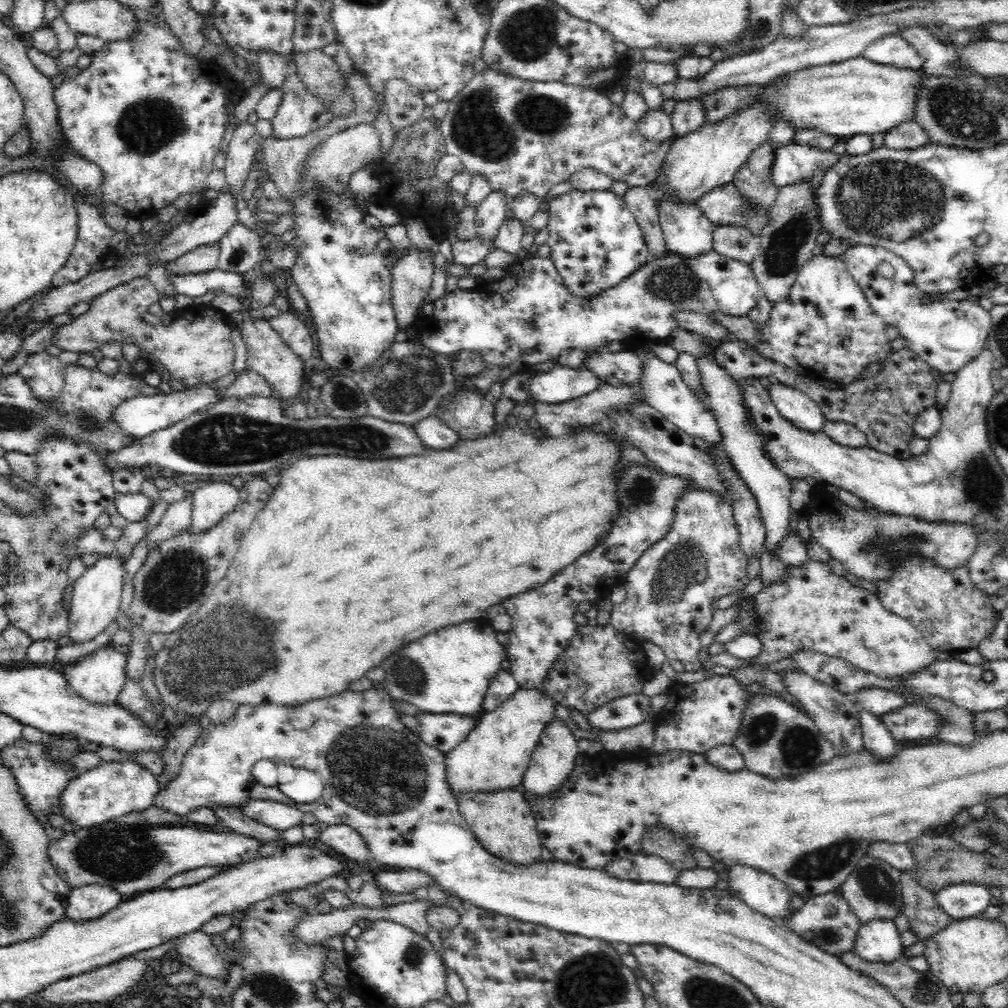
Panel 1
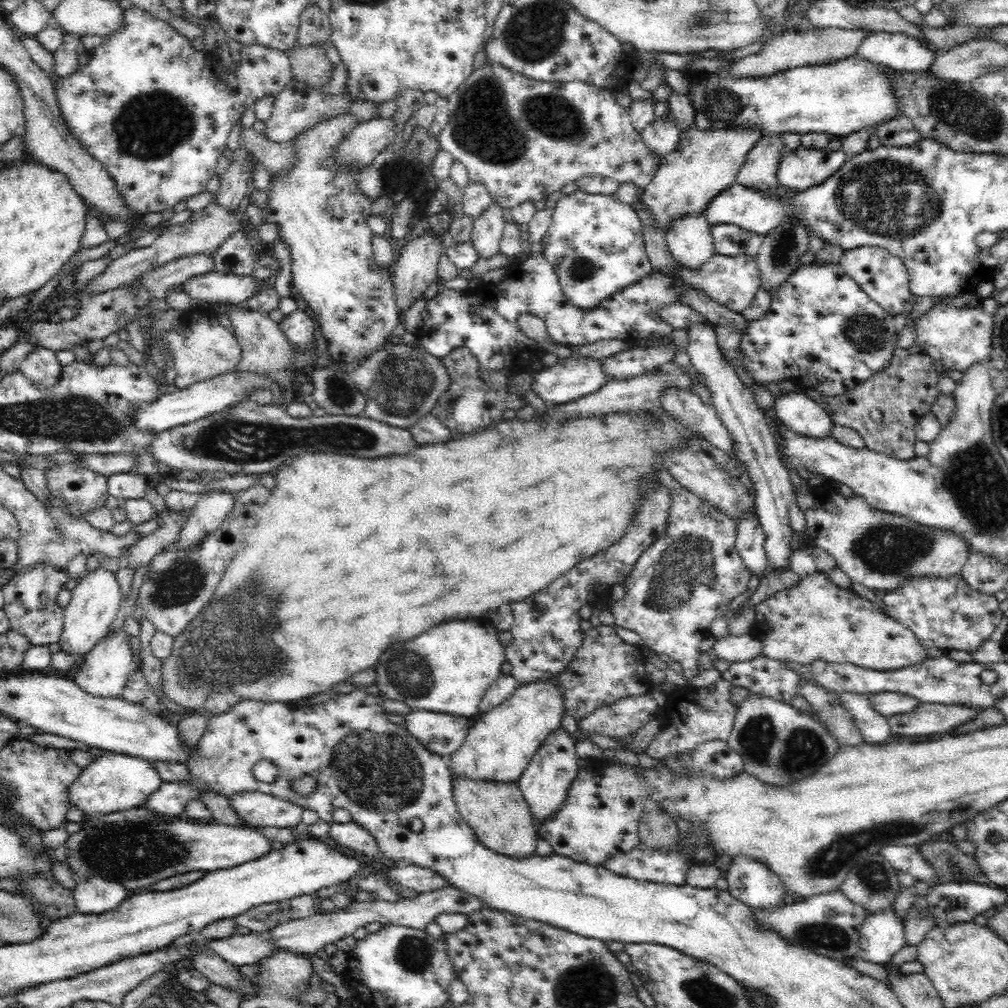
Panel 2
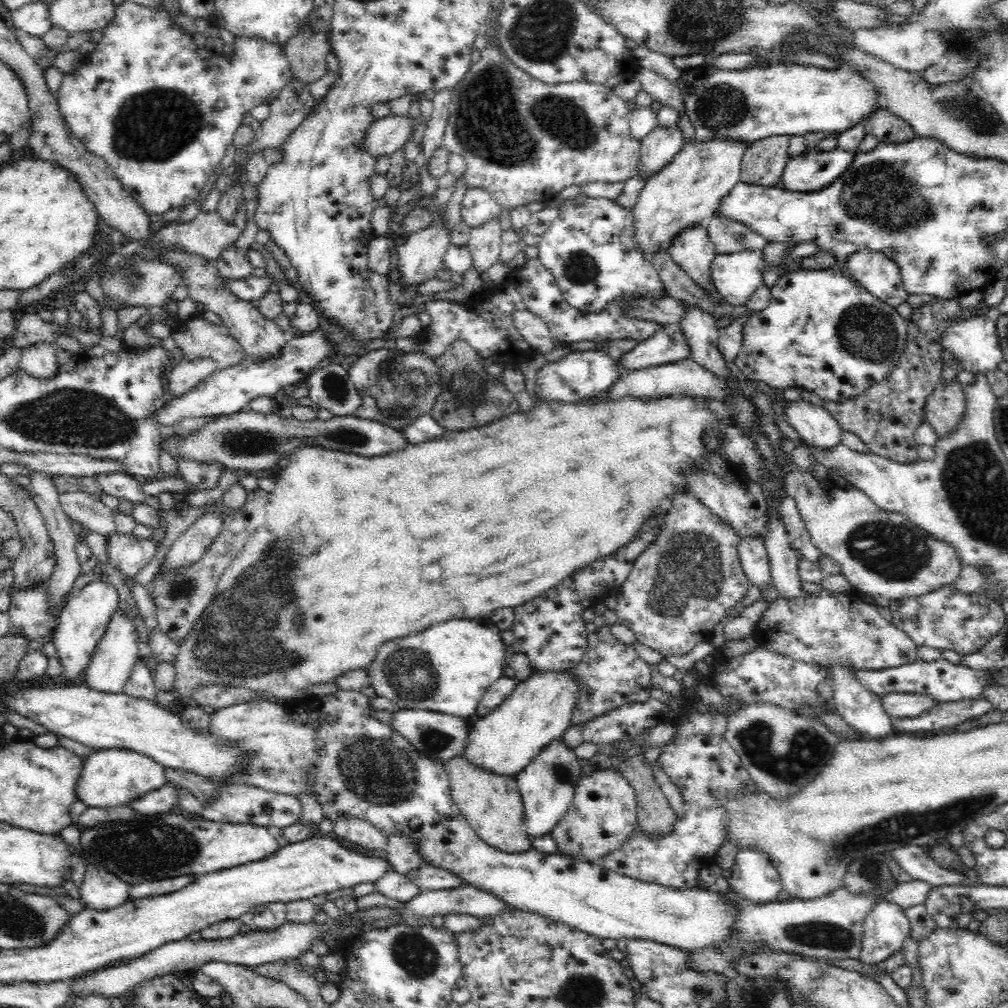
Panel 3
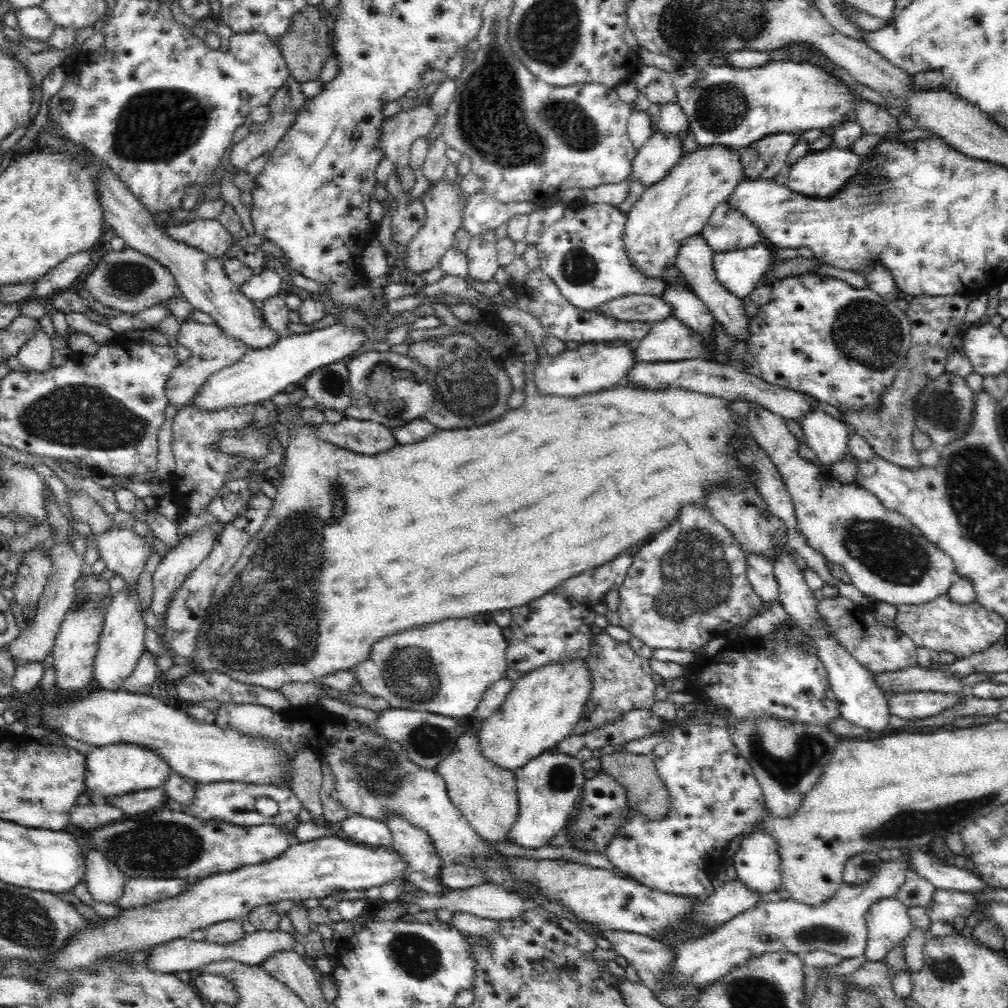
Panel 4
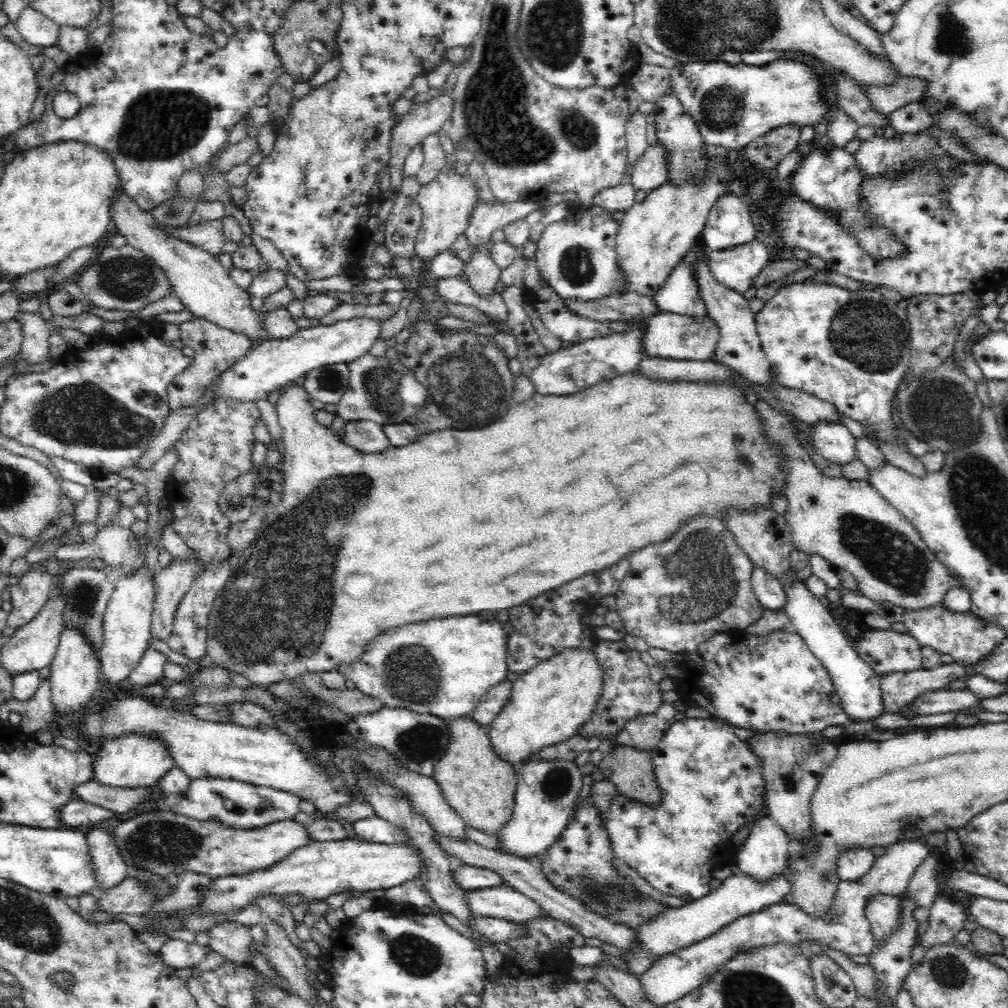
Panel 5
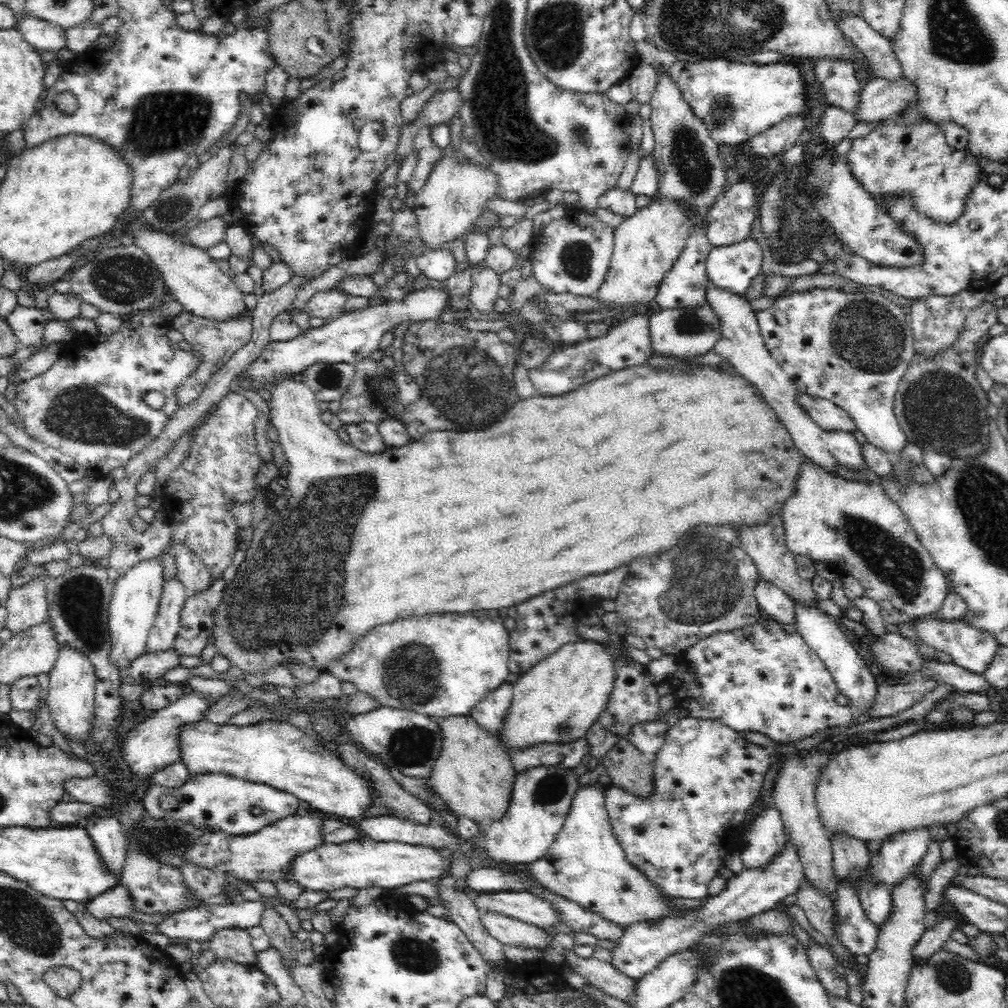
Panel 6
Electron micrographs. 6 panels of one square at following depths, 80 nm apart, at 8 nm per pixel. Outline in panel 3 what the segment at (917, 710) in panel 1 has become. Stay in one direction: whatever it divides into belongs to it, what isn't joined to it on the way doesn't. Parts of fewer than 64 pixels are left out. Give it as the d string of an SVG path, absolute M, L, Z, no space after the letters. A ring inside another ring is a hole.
M988 699L937 702L930 710L914 716L914 718L890 717L890 722L896 732L916 734L935 730L937 732L937 730L953 729L958 724L982 716L992 709L992 703Z

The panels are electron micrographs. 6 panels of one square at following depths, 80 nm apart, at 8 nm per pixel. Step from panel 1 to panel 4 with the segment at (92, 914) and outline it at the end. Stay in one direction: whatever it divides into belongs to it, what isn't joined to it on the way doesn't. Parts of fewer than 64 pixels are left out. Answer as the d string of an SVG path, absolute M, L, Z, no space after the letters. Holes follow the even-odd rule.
M88 850L85 878L86 888L94 903L116 906L116 902L124 896L127 879L102 852Z

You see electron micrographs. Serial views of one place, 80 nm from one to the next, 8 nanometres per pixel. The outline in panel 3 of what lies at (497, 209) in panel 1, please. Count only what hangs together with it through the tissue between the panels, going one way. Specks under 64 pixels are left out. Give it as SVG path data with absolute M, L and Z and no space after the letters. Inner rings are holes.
M498 218L488 220L482 226L472 228L467 247L478 272L487 272L499 258L503 230Z

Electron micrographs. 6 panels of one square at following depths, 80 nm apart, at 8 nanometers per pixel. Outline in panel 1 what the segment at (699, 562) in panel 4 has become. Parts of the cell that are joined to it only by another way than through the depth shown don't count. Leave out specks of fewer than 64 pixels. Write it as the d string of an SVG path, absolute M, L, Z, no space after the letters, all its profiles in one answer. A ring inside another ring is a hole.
M700 488L682 494L675 504L675 519L674 524L672 524L670 528L670 532L668 532L662 540L655 542L648 550L645 550L644 554L641 554L641 557L637 560L637 563L626 573L626 583L623 584L623 587L626 589L626 592L628 592L628 598L626 598L626 602L620 604L620 606L614 604L613 609L610 611L609 624L614 626L620 633L638 632L644 640L650 640L650 643L654 642L656 646L660 646L659 648L663 650L666 660L674 659L682 662L686 672L703 670L703 664L698 661L698 652L700 652L700 639L698 639L698 636L700 636L702 630L706 630L706 627L712 622L712 602L714 602L716 598L722 598L722 596L726 596L726 594L732 594L732 592L736 592L736 590L743 589L749 581L748 577L746 577L748 559L741 549L740 541L740 529L738 529L738 523L736 523L736 518L734 518L733 515L733 504L730 503L728 499L721 498L721 496L719 496L717 492L713 492L713 490Z

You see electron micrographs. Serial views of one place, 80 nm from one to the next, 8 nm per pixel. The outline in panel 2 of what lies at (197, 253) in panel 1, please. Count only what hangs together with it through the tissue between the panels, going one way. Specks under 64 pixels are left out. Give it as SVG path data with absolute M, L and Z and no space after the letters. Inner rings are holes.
M190 254L163 264L160 268L142 275L138 280L151 292L155 300L162 300L168 288L186 283L192 276L215 270L214 254Z

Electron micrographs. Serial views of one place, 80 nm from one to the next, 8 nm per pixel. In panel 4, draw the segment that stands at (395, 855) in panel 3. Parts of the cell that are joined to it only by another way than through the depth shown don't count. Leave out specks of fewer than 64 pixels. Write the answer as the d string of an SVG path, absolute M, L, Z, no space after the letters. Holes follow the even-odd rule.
M392 815L386 823L392 837L390 849L397 851L408 863L405 866L405 879L432 895L439 896L449 892L448 888L443 888L434 880L443 864L426 831L408 824L408 821L396 815Z

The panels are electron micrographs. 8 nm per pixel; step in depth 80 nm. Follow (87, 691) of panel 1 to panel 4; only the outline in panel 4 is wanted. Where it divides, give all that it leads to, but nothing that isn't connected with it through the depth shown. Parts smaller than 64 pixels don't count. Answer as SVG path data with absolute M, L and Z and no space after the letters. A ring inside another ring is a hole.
M132 585L131 595L115 592L107 606L103 621L103 631L99 638L97 653L93 664L94 686L103 691L117 691L123 688L123 682L133 672L140 655L145 652L144 628L146 623L142 619L144 609L138 601L138 595Z

